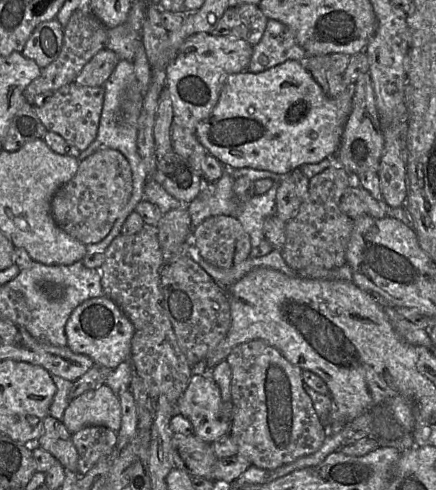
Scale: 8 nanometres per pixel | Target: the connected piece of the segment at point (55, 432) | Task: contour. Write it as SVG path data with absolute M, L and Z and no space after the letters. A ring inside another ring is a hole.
M51 416L46 417L43 434L30 446L48 451L66 470L77 473L78 452L72 441L72 434L61 421Z

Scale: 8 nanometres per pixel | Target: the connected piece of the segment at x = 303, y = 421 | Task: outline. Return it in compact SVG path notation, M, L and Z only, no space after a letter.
M260 339L238 345L227 356L226 361L231 369L233 404L230 436L238 446L238 457L257 468L272 470L313 454L321 447L328 432L304 389L302 369L290 363L280 351Z

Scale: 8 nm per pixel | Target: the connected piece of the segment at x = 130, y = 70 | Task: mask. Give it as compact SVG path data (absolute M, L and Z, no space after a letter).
M120 60L103 86L105 88L105 96L97 137L86 150L81 151L80 156L77 158L79 161L82 161L96 151L106 148L119 150L130 164L133 187L127 204L121 210L109 234L98 243L86 245L86 251L89 254L105 253L111 242L118 235L121 235L121 228L125 220L129 214L135 210L137 204L143 199L144 187L147 182L146 168L137 148L138 120L143 107L144 97L135 75L133 62Z

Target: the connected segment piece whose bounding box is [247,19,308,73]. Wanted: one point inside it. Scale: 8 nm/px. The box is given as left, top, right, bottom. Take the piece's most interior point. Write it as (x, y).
(278, 44)

